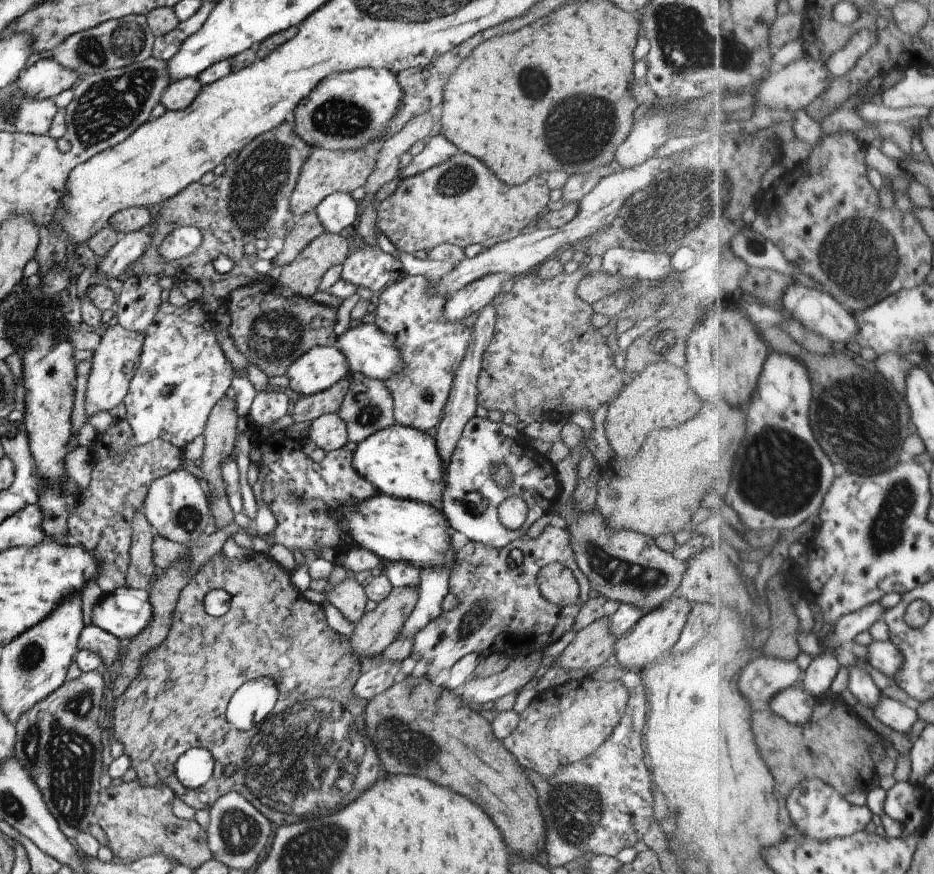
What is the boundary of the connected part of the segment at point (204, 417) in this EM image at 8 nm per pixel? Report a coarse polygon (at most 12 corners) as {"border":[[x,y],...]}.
{"border":[[214,302],[159,306],[123,398],[132,444],[183,451],[236,370]]}

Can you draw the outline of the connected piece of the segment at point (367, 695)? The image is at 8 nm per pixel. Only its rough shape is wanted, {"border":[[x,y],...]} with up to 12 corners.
{"border":[[399,662],[361,673],[352,693],[372,700],[401,676]]}

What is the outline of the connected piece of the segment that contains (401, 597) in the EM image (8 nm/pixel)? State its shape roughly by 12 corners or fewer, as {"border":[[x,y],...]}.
{"border":[[393,588],[350,636],[361,656],[382,653],[400,634],[417,588]]}

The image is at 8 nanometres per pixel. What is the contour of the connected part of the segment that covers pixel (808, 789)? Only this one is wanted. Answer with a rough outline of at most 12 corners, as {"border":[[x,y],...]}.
{"border":[[825,780],[803,781],[787,808],[803,836],[865,831],[874,813]]}

